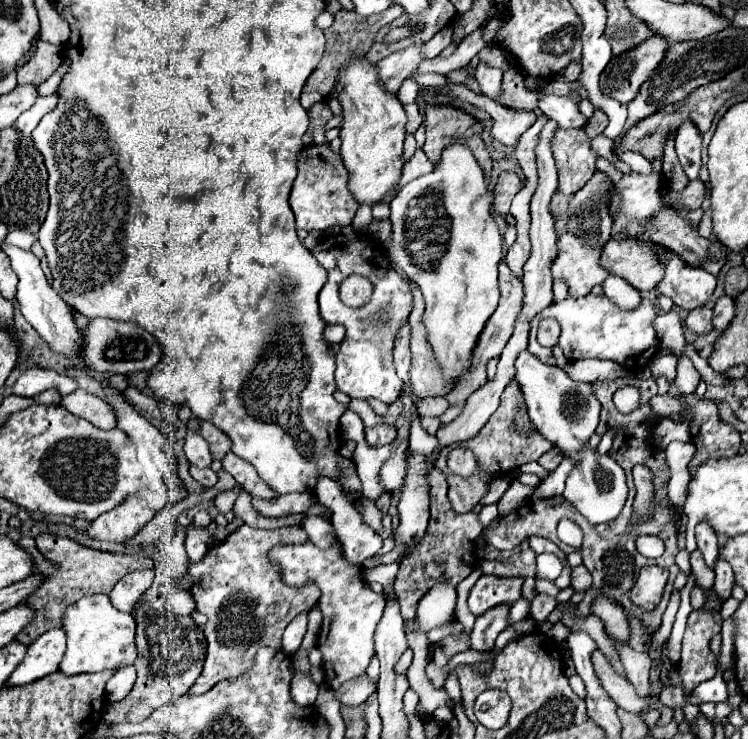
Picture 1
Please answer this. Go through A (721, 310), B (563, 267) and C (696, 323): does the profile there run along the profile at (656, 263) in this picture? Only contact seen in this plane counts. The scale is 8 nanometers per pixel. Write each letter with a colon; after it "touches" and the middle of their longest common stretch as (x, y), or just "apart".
A: apart
B: touches (602, 262)
C: apart

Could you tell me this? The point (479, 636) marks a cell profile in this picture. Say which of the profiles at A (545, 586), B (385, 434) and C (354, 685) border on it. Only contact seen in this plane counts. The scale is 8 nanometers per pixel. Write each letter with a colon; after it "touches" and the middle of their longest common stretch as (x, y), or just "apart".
A: apart
B: apart
C: apart

